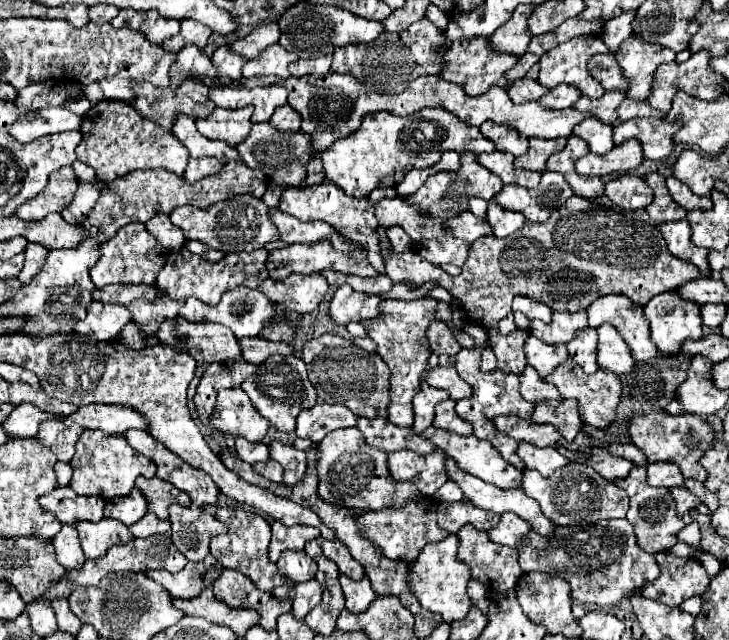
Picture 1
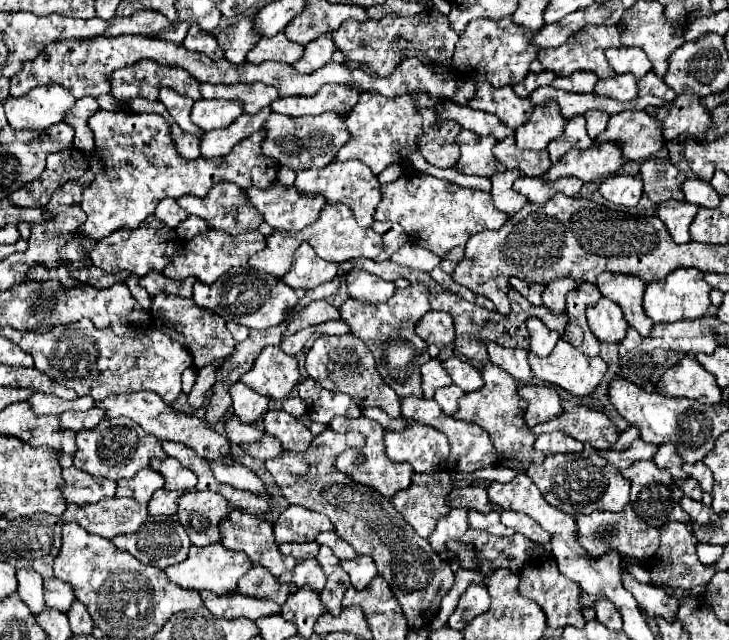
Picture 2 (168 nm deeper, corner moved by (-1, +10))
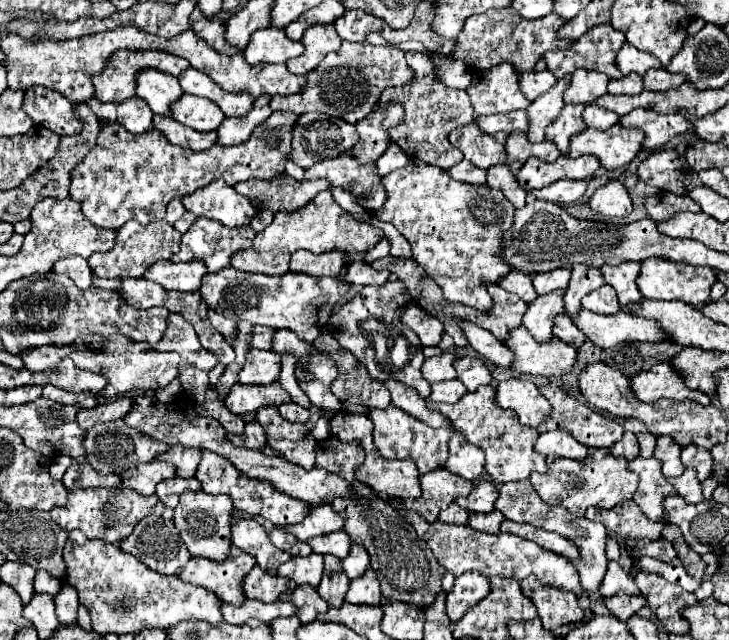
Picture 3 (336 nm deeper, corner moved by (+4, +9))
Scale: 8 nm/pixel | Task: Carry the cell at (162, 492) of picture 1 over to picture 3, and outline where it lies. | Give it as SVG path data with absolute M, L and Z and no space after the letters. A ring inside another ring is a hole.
M170 447L166 453L162 453L158 459L162 461L170 461L178 467L178 477L194 477L196 467L198 467L198 459L200 453L198 449L186 449L186 447ZM182 469L182 471L180 471Z

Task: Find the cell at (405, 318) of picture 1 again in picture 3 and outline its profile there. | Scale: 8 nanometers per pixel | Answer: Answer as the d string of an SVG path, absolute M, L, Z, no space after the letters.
M388 281L384 287L364 287L348 303L344 303L336 313L330 315L328 327L336 341L350 349L356 359L368 369L368 373L380 383L394 379L418 391L420 397L430 395L430 383L422 377L420 367L424 363L422 345L418 335L400 323L402 313L410 307L408 289L402 281Z

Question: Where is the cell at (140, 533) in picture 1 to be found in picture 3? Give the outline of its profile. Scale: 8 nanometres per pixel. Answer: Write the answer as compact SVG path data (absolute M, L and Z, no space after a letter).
M172 477L172 479L166 479L166 481L160 481L158 487L156 487L156 495L158 499L168 507L168 509L174 509L178 505L178 497L184 493L184 491L198 491L200 485L198 485L198 479L192 477L192 479L180 479L180 477Z

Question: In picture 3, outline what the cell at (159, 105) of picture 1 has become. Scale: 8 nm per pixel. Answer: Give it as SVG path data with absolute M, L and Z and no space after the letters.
M118 51L110 57L108 67L100 73L92 77L94 83L94 97L98 101L126 101L130 97L134 97L134 85L138 79L138 73L142 69L158 69L160 73L172 75L172 77L180 77L182 69L188 69L190 63L182 57L174 57L170 53L158 53L158 51L146 51L146 53L134 53L134 51Z

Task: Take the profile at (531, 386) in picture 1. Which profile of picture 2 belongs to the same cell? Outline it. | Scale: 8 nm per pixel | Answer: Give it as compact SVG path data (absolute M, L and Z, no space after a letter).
M489 342L487 344L487 354L489 360L493 364L497 364L499 368L503 368L505 372L509 372L513 378L523 380L523 382L531 382L531 370L529 370L529 362L527 362L527 350L519 350L519 348L505 348L501 344Z

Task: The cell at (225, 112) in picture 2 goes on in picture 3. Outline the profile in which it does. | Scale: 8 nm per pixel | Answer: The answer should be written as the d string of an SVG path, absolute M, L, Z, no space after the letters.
M182 95L172 105L172 119L194 131L216 131L224 121L224 113L212 101L194 95Z

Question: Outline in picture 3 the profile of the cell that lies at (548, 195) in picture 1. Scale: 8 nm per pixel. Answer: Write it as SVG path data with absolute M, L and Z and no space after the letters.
M558 181L554 185L536 189L532 195L536 199L546 199L546 201L554 201L560 205L568 205L568 203L576 203L584 191L588 187L588 181Z

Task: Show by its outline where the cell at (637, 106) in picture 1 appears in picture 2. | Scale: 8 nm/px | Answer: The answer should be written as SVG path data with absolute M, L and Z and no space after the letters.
M647 72L645 78L639 80L639 96L647 96L647 94L653 94L653 96L659 96L667 102L671 102L677 94L663 82L663 78L659 78L655 72Z

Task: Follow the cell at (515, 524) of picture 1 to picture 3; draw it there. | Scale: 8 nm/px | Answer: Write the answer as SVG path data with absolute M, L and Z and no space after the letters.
M504 519L502 521L502 527L500 527L504 533L514 533L514 535L520 535L528 541L534 541L538 543L540 547L544 549L550 549L558 555L564 555L568 559L574 559L578 557L578 551L576 547L566 541L564 537L560 537L558 533L550 533L550 531L544 531L544 529L536 529L534 525L526 525L526 523L516 523L516 521L510 521L510 519Z

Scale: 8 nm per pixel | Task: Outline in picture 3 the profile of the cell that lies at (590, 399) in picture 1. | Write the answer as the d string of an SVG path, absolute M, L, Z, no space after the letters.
M522 327L510 331L506 345L514 351L512 369L516 373L542 375L548 379L560 379L560 375L570 373L578 355L572 345L556 337L548 343L536 343Z

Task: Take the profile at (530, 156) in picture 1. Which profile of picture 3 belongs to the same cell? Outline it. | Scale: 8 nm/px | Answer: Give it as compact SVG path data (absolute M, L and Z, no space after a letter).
M570 77L558 79L558 83L554 85L554 89L550 89L550 93L544 93L542 97L534 99L530 103L530 107L526 109L528 119L530 119L530 127L526 131L526 137L530 143L542 143L544 141L544 129L556 121L558 113L564 107L562 101L562 93L568 87Z

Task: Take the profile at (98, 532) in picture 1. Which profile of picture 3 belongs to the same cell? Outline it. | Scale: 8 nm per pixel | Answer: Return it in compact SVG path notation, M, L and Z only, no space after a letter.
M76 489L68 493L66 507L52 509L50 517L66 531L80 529L88 539L102 539L110 543L118 543L128 537L136 523L146 515L162 515L164 505L156 495L142 497L130 489Z

